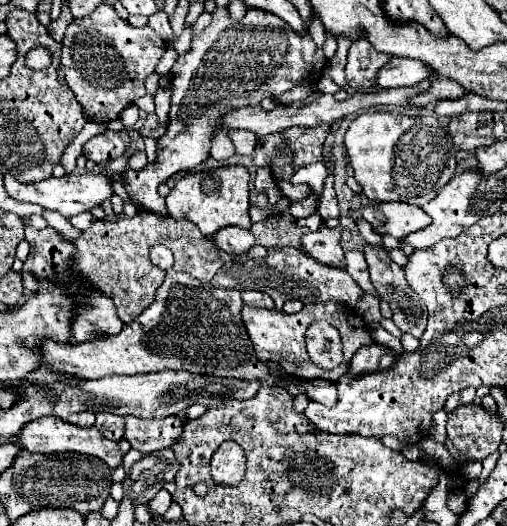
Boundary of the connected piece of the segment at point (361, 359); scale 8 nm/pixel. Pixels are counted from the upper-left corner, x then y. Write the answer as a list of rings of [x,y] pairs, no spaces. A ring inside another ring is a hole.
[[[372,342],[372,344],[368,344],[368,348],[358,348],[358,352],[352,356],[350,372],[364,374],[364,372],[386,370],[394,364],[394,358],[396,358],[396,354],[390,348],[386,348],[378,342]]]

